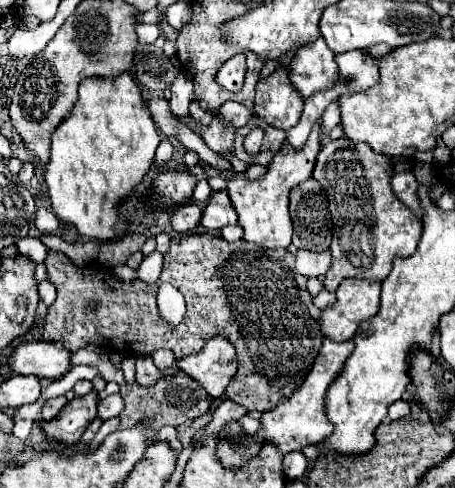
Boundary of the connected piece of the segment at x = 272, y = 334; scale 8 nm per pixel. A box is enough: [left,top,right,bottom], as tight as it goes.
[43,232,323,410]

